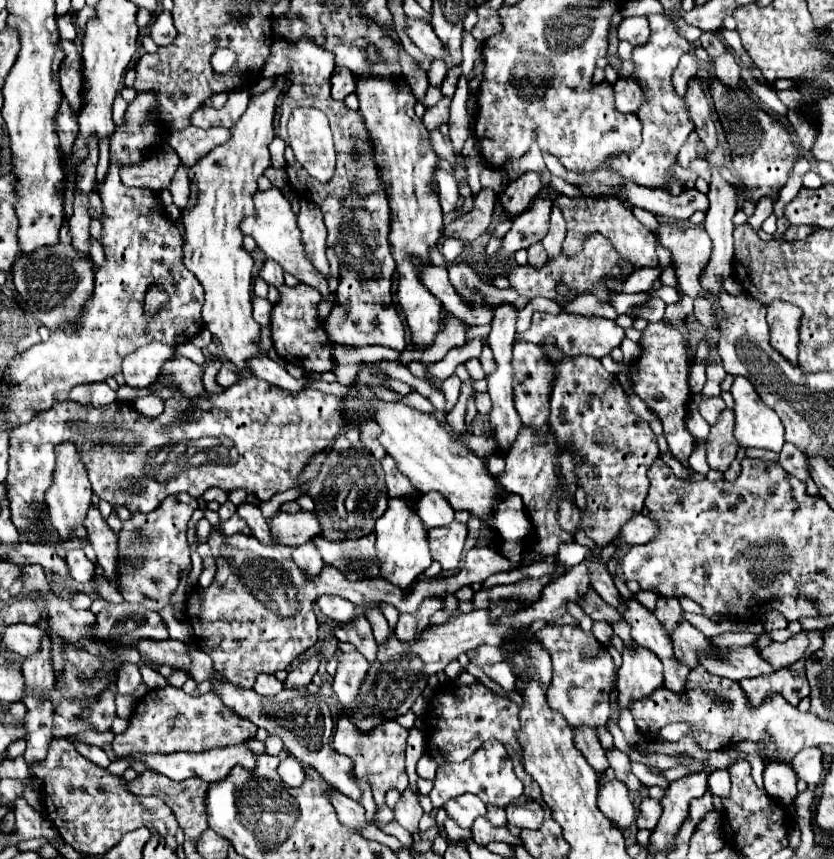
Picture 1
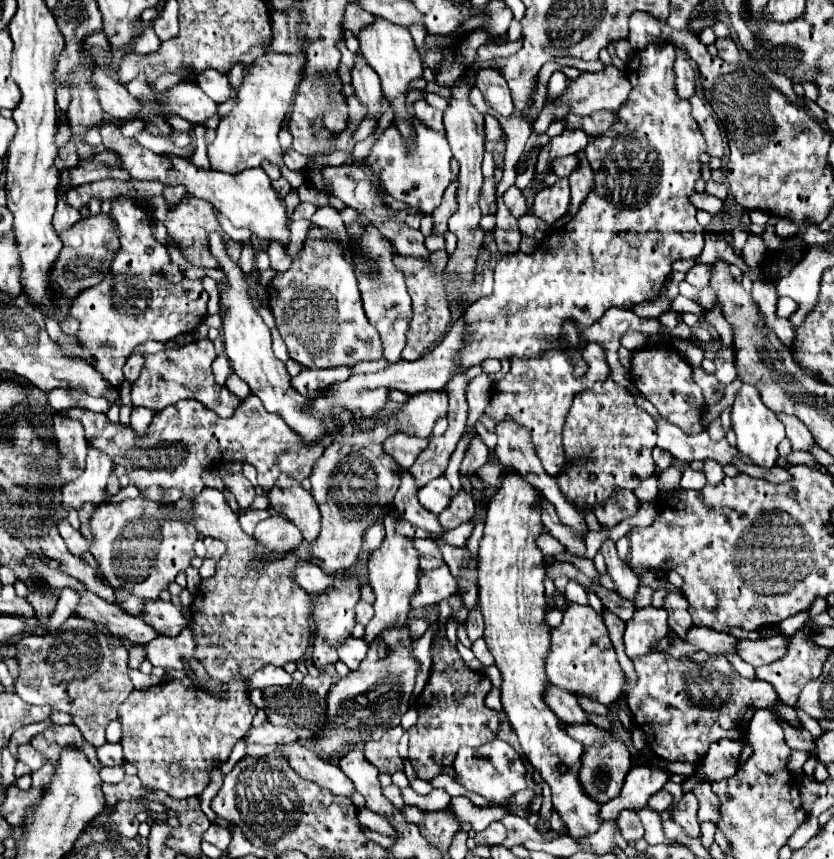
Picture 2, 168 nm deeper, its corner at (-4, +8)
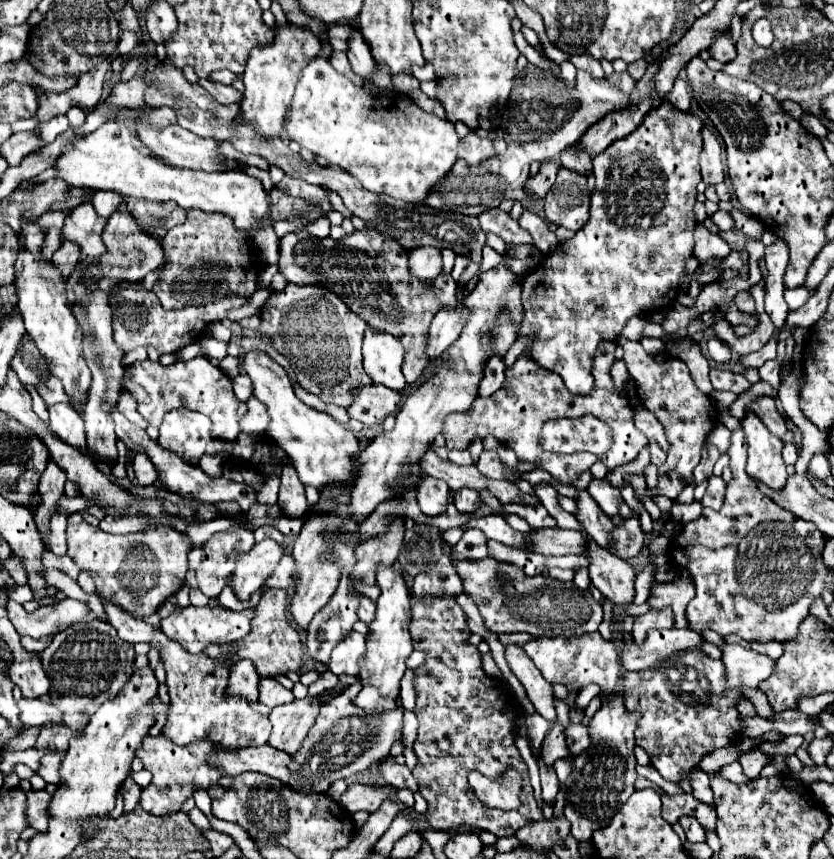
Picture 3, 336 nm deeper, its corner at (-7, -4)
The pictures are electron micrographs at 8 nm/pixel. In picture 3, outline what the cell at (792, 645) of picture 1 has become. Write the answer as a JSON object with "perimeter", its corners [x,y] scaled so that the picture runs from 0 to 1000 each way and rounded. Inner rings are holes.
{"perimeter":[[[869,751],[867,772],[872,776],[872,800],[908,800],[929,781],[929,769],[888,751]]]}

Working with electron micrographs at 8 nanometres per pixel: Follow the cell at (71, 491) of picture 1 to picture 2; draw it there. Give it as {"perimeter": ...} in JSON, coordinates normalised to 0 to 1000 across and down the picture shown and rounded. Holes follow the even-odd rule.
{"perimeter":[[[65,483],[62,485],[62,499],[70,513],[70,527],[72,527],[72,541],[70,553],[77,560],[89,560],[101,548],[106,513],[101,509],[101,497],[96,490],[89,490],[79,483]]]}

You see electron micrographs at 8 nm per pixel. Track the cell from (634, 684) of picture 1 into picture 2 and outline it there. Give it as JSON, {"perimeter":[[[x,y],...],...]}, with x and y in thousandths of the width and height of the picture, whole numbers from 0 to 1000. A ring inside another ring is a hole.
{"perimeter":[[[772,707],[760,711],[760,718],[751,723],[751,737],[748,737],[748,749],[751,749],[751,763],[755,767],[777,763],[777,756],[782,756],[782,746],[789,746],[796,742],[801,735],[799,725],[799,709],[787,709],[787,707]]]}

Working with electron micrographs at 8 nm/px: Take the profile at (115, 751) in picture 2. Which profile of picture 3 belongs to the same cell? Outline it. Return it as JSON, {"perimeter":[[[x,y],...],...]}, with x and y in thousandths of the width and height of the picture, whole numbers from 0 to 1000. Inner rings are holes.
{"perimeter":[[[152,905],[152,909],[147,909],[147,914],[145,914],[145,925],[150,930],[150,944],[155,944],[157,939],[162,939],[167,935],[167,923],[169,923],[169,919],[164,916],[164,912],[157,905]]]}

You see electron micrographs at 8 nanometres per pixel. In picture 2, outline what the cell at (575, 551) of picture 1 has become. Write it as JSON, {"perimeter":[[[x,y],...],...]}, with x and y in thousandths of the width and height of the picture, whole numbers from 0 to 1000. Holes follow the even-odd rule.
{"perimeter":[[[650,620],[647,625],[645,625],[645,637],[647,637],[647,641],[652,644],[652,648],[655,648],[655,653],[657,655],[662,655],[662,648],[664,646],[669,646],[669,644],[674,644],[679,637],[669,630],[669,627],[664,627],[659,620]]]}

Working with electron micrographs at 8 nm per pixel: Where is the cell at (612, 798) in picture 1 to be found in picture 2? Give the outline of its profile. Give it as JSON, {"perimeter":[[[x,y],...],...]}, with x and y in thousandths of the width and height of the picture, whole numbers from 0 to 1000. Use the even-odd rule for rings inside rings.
{"perimeter":[[[743,858],[724,867],[707,867],[700,872],[693,909],[707,930],[719,937],[741,928],[748,905],[758,893],[758,879]]]}

